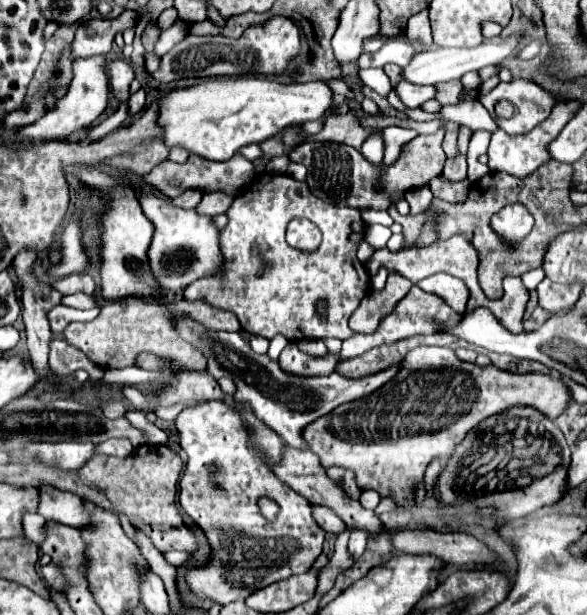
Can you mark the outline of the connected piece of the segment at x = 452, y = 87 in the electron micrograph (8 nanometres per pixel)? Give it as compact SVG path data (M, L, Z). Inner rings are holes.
M453 80L453 82L447 82L447 84L437 84L437 88L439 88L437 100L441 104L457 104L457 96L461 92L461 82L459 80Z

